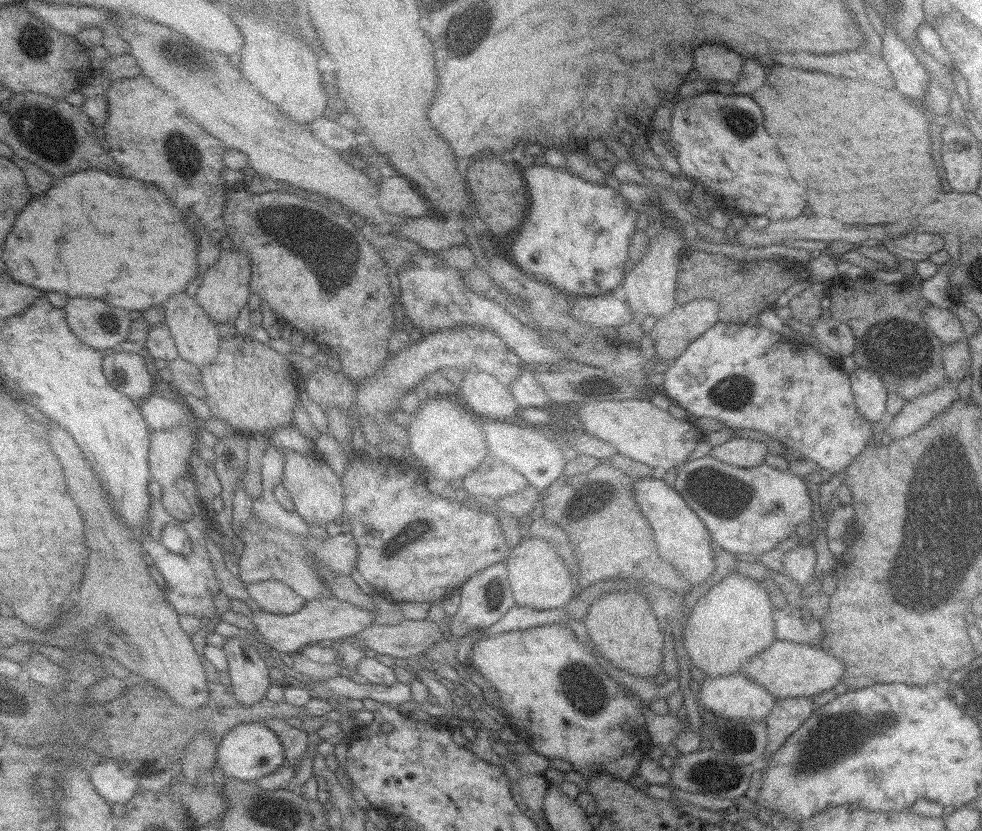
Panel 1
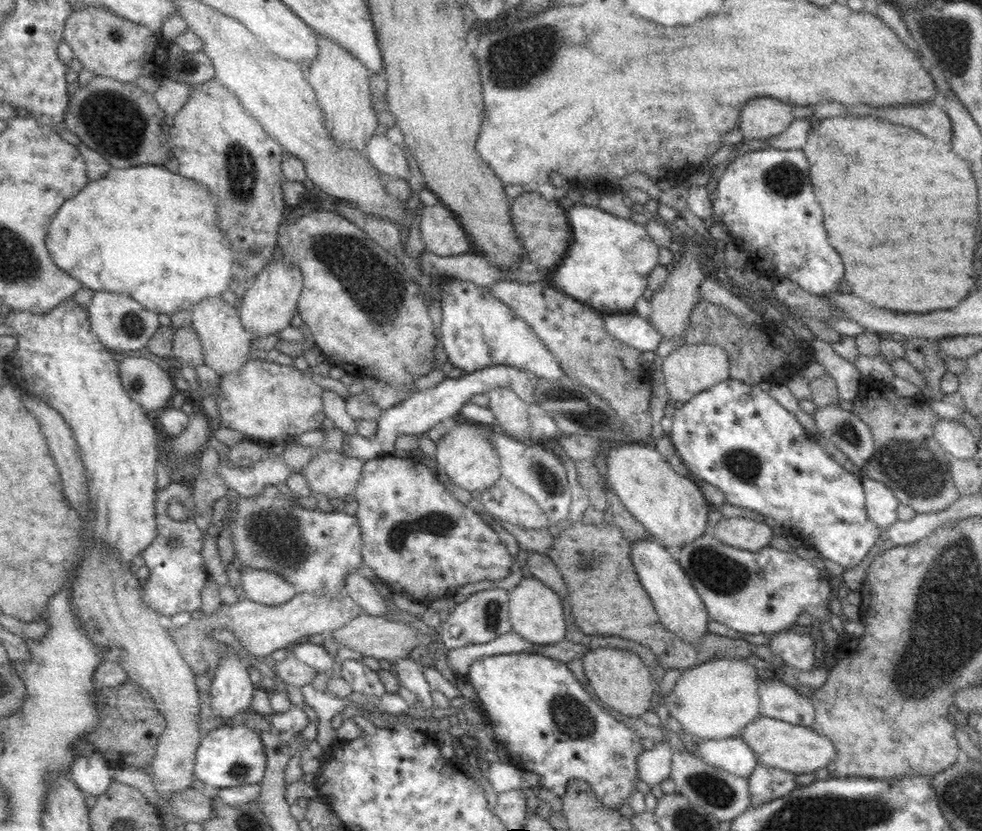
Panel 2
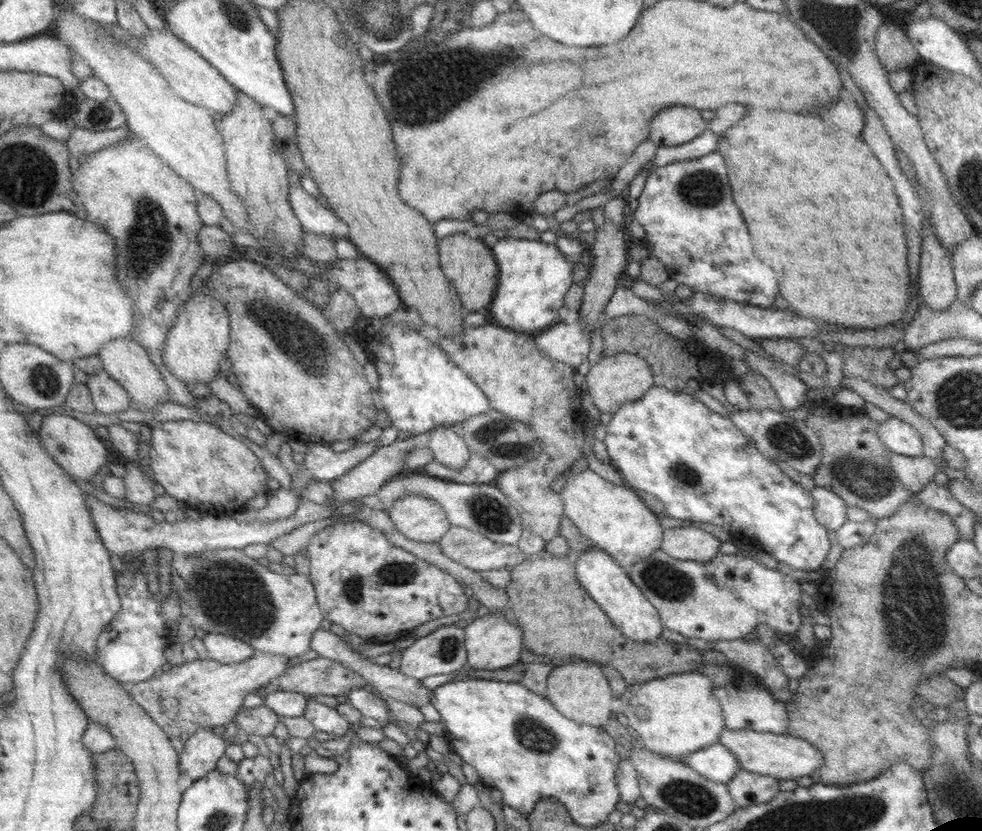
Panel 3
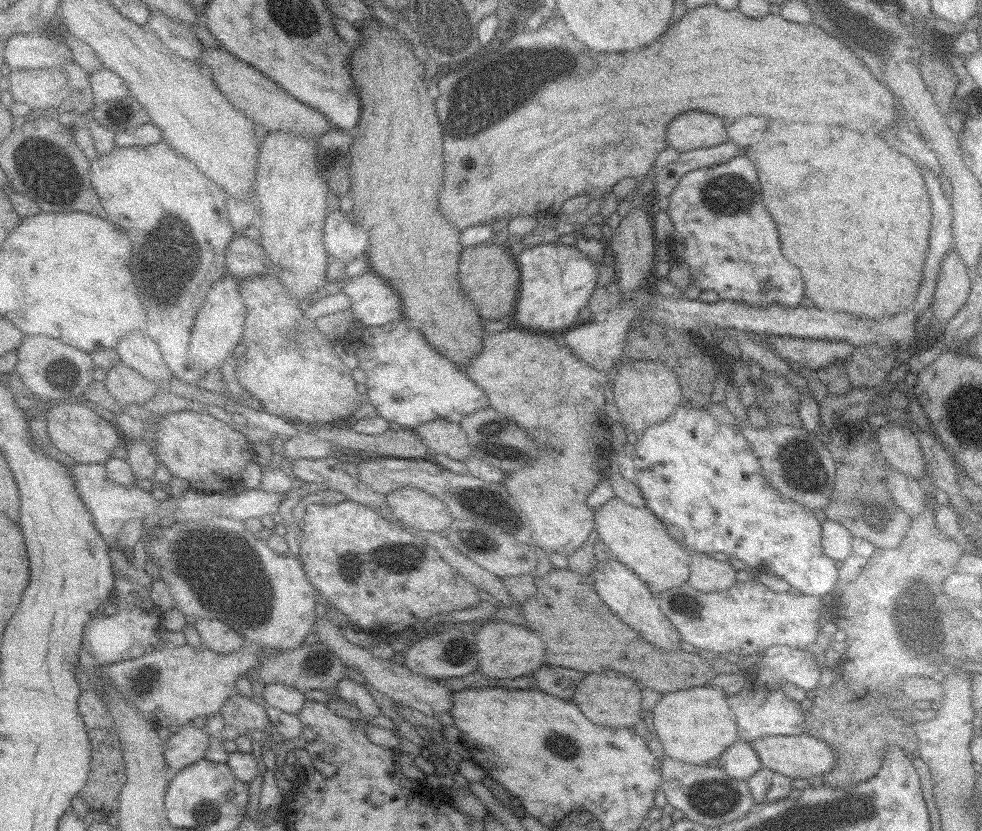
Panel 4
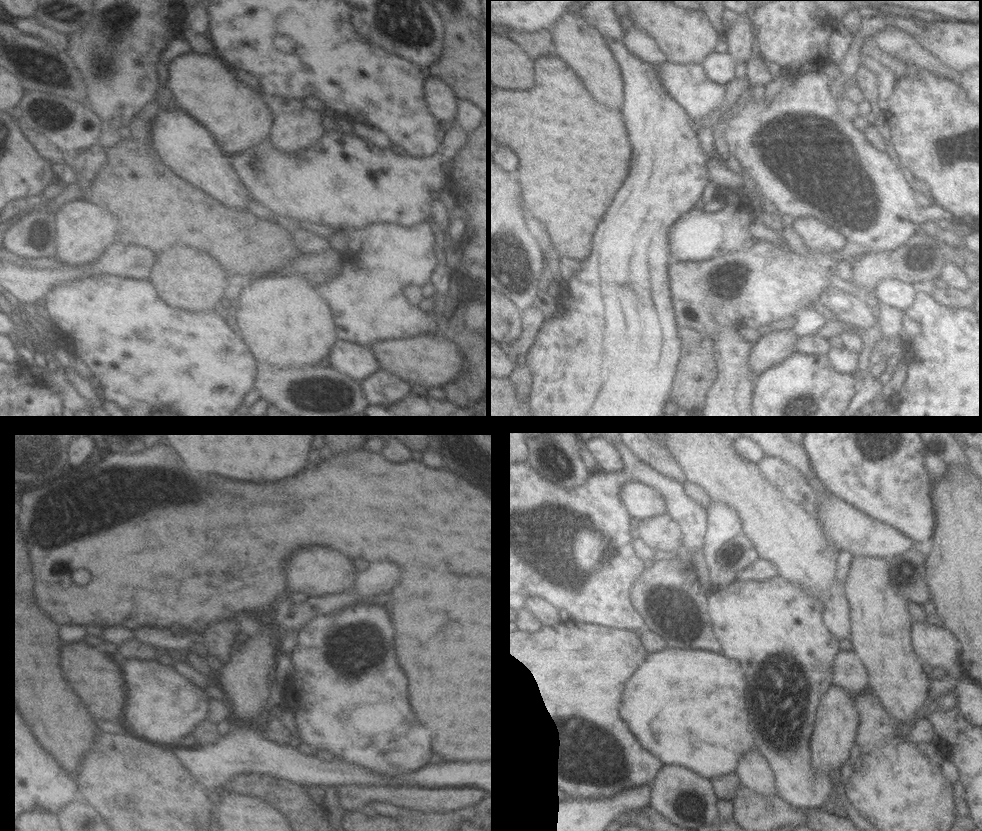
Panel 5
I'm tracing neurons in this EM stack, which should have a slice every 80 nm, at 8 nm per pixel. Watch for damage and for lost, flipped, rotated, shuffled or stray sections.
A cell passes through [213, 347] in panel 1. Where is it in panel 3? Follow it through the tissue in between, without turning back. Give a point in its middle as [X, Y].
[130, 364]

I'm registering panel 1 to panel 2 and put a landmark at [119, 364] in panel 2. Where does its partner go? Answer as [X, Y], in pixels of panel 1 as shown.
[102, 362]

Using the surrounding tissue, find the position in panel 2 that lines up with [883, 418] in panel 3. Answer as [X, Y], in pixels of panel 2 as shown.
[932, 412]

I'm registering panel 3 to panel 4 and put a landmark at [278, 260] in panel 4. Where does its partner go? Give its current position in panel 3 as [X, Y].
[256, 244]

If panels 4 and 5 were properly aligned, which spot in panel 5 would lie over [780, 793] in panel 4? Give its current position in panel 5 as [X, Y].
[392, 398]

